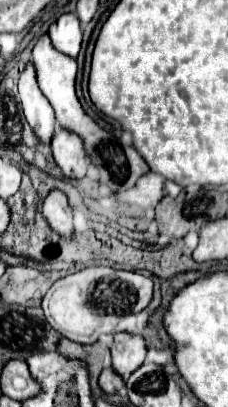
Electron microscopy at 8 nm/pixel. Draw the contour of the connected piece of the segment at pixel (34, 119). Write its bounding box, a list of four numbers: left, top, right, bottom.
[18,63,56,145]

